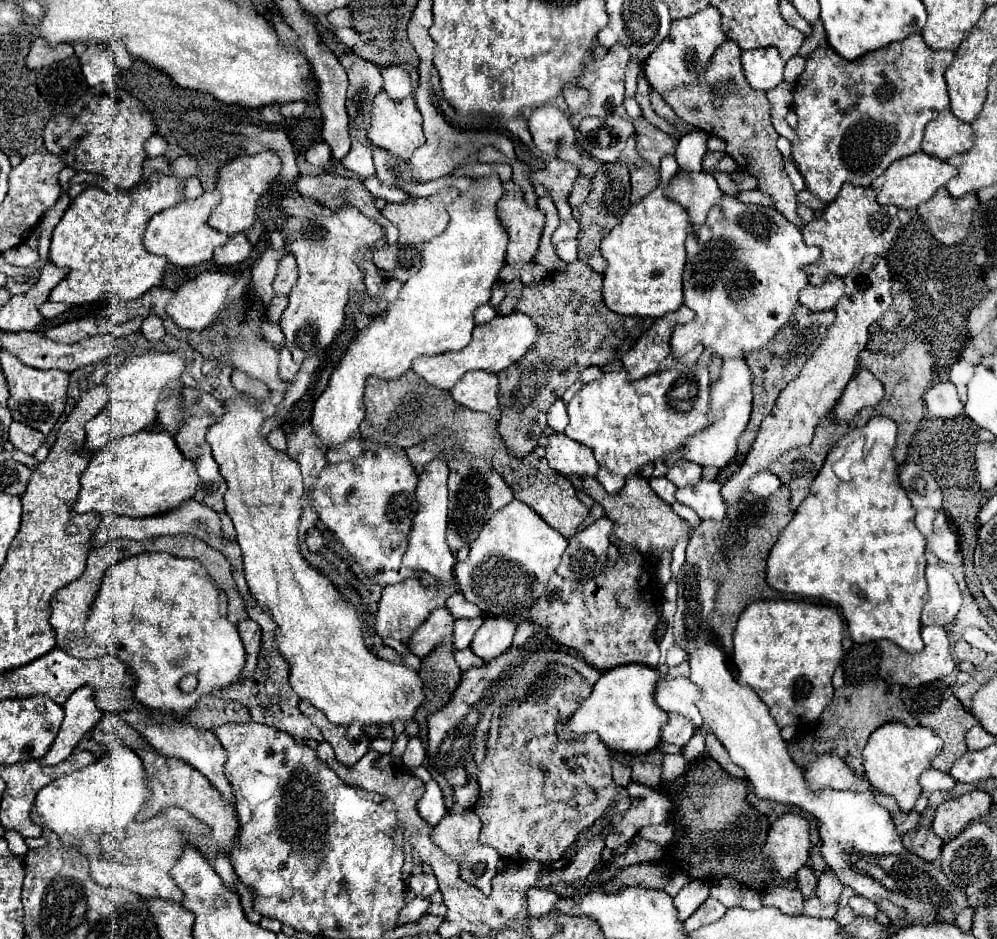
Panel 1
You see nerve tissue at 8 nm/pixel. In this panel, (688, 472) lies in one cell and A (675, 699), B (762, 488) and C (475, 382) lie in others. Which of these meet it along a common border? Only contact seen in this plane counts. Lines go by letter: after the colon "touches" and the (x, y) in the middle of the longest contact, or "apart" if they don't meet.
A: apart
B: apart
C: apart

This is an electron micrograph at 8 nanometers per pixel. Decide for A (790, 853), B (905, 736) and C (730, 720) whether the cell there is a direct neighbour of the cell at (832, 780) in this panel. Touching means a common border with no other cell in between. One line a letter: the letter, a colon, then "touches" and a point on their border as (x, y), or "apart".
A: apart
B: touches (868, 781)
C: touches (828, 787)

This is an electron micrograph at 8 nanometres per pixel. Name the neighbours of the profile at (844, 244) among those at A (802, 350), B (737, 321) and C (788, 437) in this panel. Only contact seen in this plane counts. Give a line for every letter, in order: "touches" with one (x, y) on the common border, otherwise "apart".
A: apart
B: touches (811, 244)
C: touches (861, 261)

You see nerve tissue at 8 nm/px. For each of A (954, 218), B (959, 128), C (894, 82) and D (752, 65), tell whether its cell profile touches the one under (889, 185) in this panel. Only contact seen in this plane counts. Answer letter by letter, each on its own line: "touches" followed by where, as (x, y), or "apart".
A: touches (931, 196)
B: touches (933, 156)
C: touches (892, 163)
D: apart

